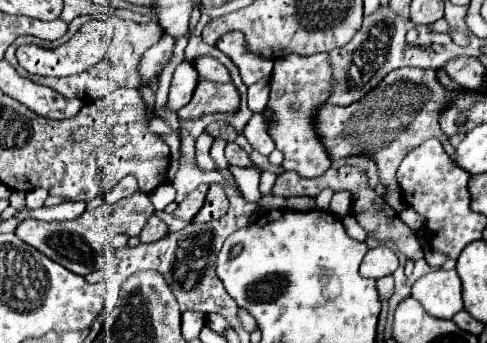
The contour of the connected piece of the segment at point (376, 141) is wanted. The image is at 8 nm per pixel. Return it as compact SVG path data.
M395 69L389 73L377 89L371 89L361 101L349 105L349 107L337 107L337 105L323 105L317 113L317 129L321 133L321 139L325 143L325 149L329 151L329 157L333 161L349 157L349 155L369 155L375 159L379 167L381 183L389 189L385 201L396 213L401 213L407 208L401 193L397 193L397 179L395 171L403 157L419 145L419 141L427 141L431 137L439 139L445 153L449 153L453 161L453 147L449 145L449 139L439 129L439 113L441 107L447 103L449 93L437 85L435 71L423 71L423 69Z

